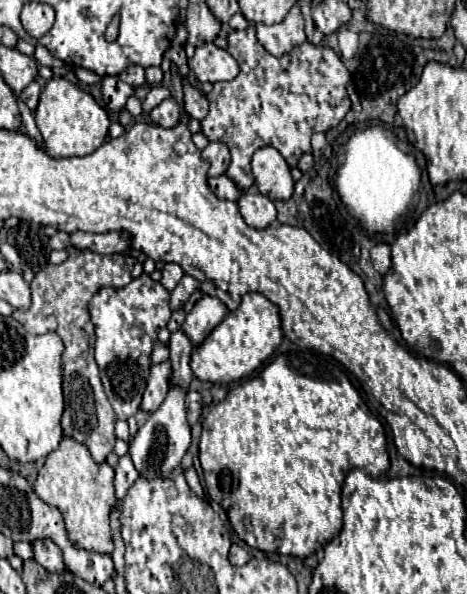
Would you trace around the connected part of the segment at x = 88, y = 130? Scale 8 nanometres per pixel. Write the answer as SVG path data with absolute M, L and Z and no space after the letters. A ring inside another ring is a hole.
M51 78L47 82L47 86L41 92L39 106L35 110L35 122L43 136L47 154L55 158L87 156L95 152L105 142L111 126L105 108L101 108L89 92L69 82L67 78Z

